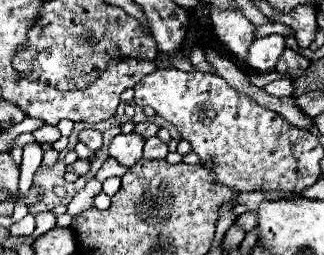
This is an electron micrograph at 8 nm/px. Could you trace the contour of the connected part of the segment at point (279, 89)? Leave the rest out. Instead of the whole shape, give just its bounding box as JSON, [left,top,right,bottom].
[264,78,292,96]

